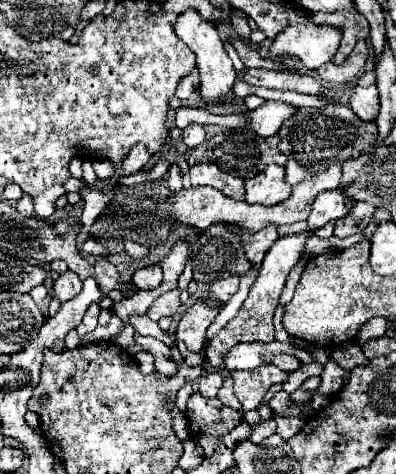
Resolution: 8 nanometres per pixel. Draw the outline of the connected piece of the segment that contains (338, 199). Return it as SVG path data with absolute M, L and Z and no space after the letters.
M331 190L331 192L323 192L323 196L315 198L313 210L307 218L309 230L317 230L321 226L325 226L329 220L339 220L345 218L349 214L349 210L353 208L351 198L345 198L341 190Z

